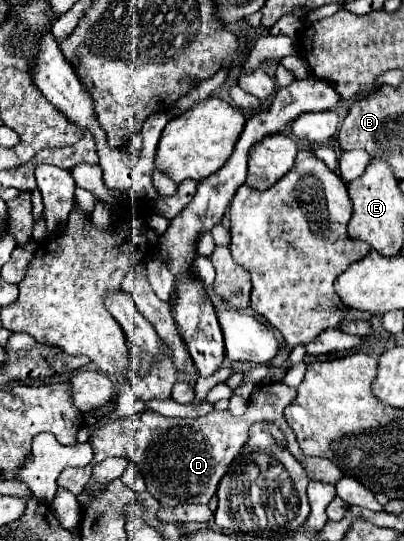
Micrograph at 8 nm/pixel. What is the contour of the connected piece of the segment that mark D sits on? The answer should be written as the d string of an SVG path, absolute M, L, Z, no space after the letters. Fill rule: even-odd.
M267 383L259 385L247 405L247 411L241 419L231 419L229 411L211 411L199 419L177 419L177 417L163 417L155 411L143 411L131 417L123 417L117 421L103 423L109 413L115 409L113 403L107 403L95 411L83 413L79 419L79 427L89 427L90 439L94 451L93 459L83 469L63 469L57 485L71 491L73 495L79 495L89 477L95 464L100 463L108 457L127 457L129 463L141 473L141 477L147 481L147 491L161 503L161 505L179 505L179 503L199 503L207 505L209 499L215 495L217 485L221 477L227 473L227 467L231 461L239 455L243 443L247 441L249 427L257 421L269 421L277 423L281 431L287 435L287 445L293 457L301 463L301 467L307 471L311 481L331 483L337 485L337 481L343 477L343 471L335 467L331 461L321 457L309 457L301 451L295 433L287 425L283 417L283 409L295 399L297 389L287 387L285 383ZM99 423L99 427L95 427Z

